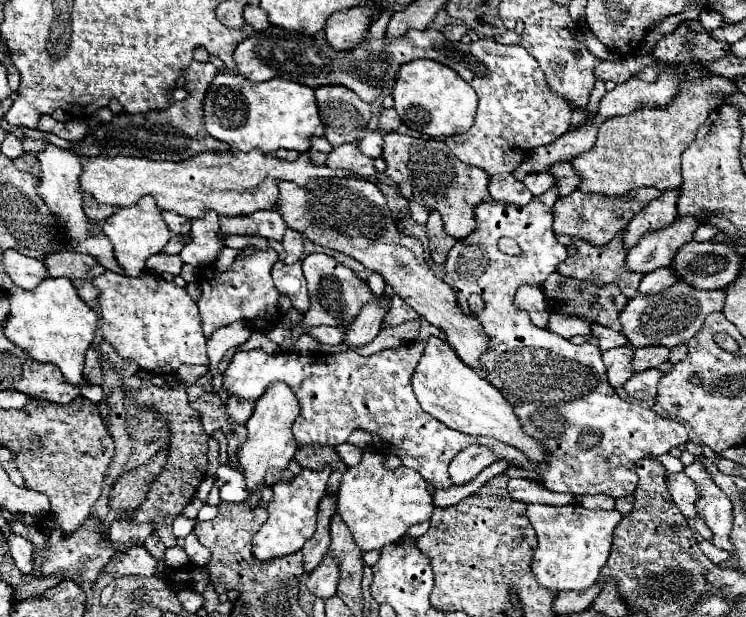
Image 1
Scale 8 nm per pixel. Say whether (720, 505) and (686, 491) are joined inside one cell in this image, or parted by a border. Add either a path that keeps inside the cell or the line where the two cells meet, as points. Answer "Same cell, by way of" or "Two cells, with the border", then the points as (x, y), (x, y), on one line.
Two cells, with the border (683, 472), (692, 479), (692, 482), (695, 482), (696, 488), (699, 490), (699, 498), (695, 503), (697, 510), (696, 518)

